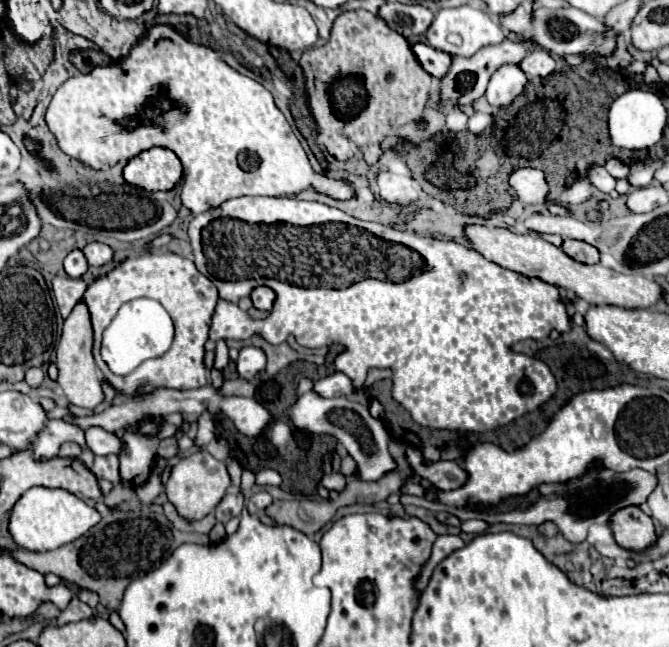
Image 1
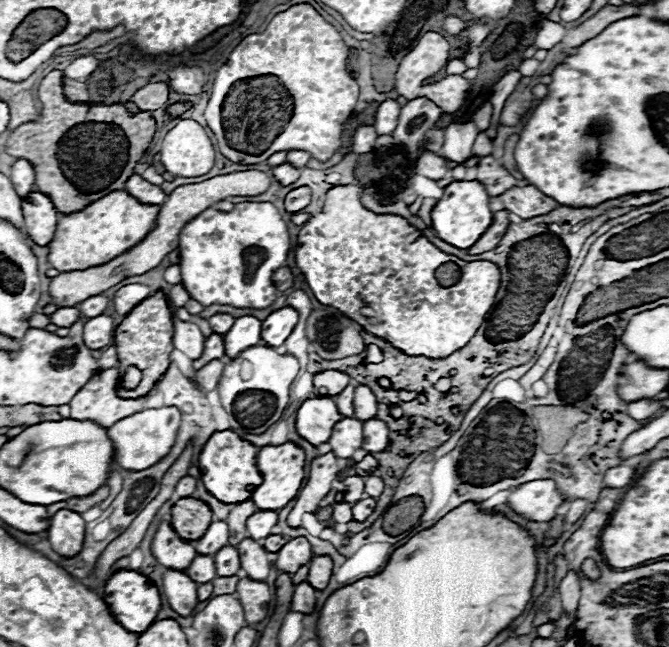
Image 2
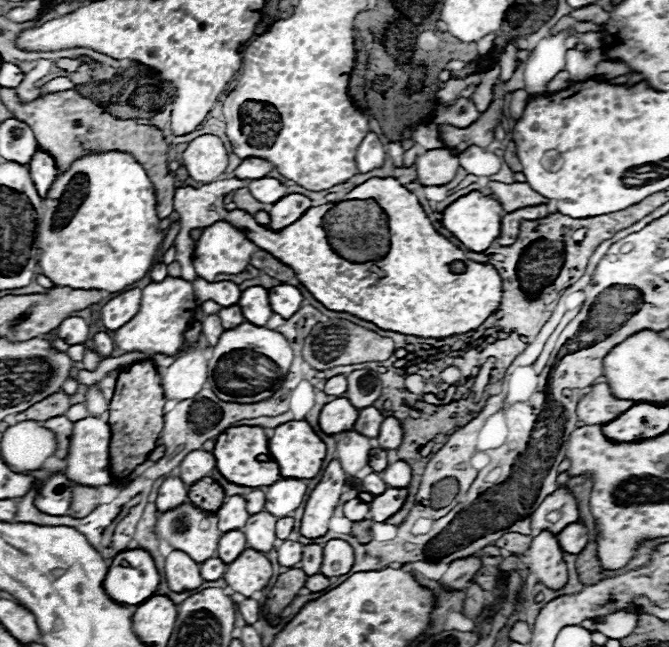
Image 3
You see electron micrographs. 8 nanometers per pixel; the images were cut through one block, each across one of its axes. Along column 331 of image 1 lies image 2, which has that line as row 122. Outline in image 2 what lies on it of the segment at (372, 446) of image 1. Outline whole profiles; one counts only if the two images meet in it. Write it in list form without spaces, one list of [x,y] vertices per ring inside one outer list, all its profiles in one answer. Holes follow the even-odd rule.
[[[414,98],[402,106],[398,126],[392,136],[398,144],[406,146],[410,152],[418,152],[424,140],[424,134],[438,122],[442,110],[428,98]]]

